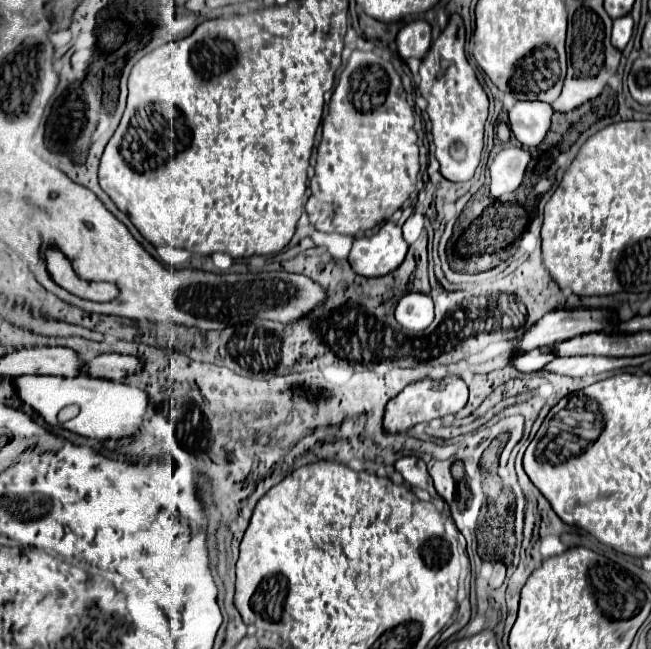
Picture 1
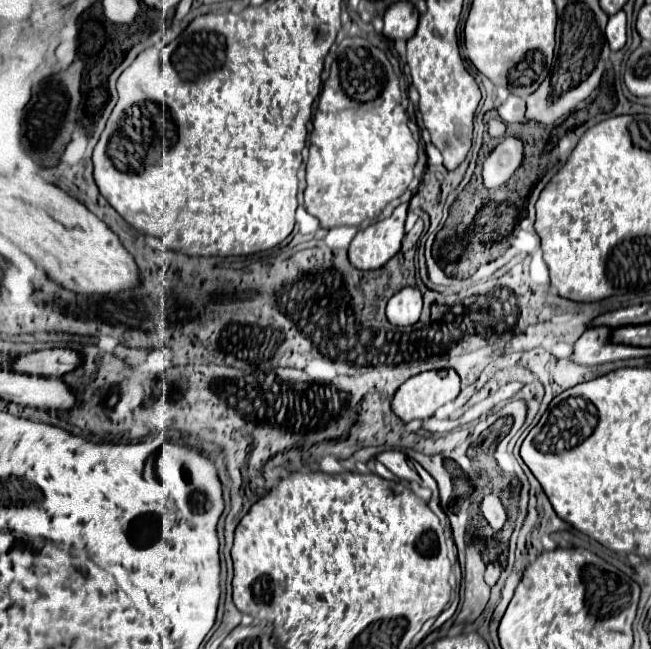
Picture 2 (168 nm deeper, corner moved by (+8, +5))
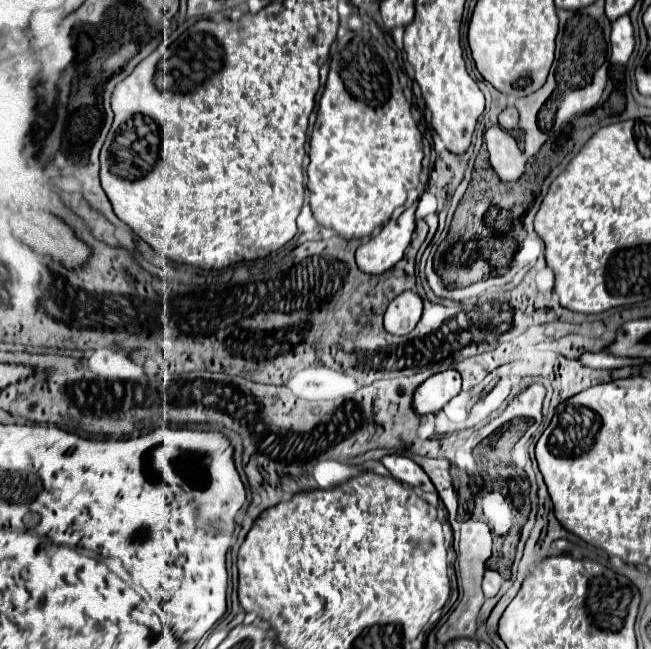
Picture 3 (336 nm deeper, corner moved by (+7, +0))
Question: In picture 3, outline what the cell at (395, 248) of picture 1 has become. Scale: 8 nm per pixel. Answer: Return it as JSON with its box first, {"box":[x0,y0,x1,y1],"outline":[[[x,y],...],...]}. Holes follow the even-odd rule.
{"box":[356,205,416,275],"outline":[[[416,205],[408,207],[404,213],[400,213],[400,217],[390,219],[380,229],[378,235],[374,235],[368,243],[362,243],[358,247],[356,263],[358,263],[360,271],[378,275],[378,273],[392,269],[404,257],[410,237],[396,237],[396,227],[400,225],[402,233],[414,233],[414,229],[410,231],[410,227],[408,227],[410,223],[414,223],[414,213],[416,213]]]}

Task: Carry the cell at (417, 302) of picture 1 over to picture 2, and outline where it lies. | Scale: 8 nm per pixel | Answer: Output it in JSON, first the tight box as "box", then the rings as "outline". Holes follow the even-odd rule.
{"box":[387,288,423,326],"outline":[[[403,288],[387,302],[387,318],[395,326],[411,326],[419,320],[423,298],[417,288]]]}

